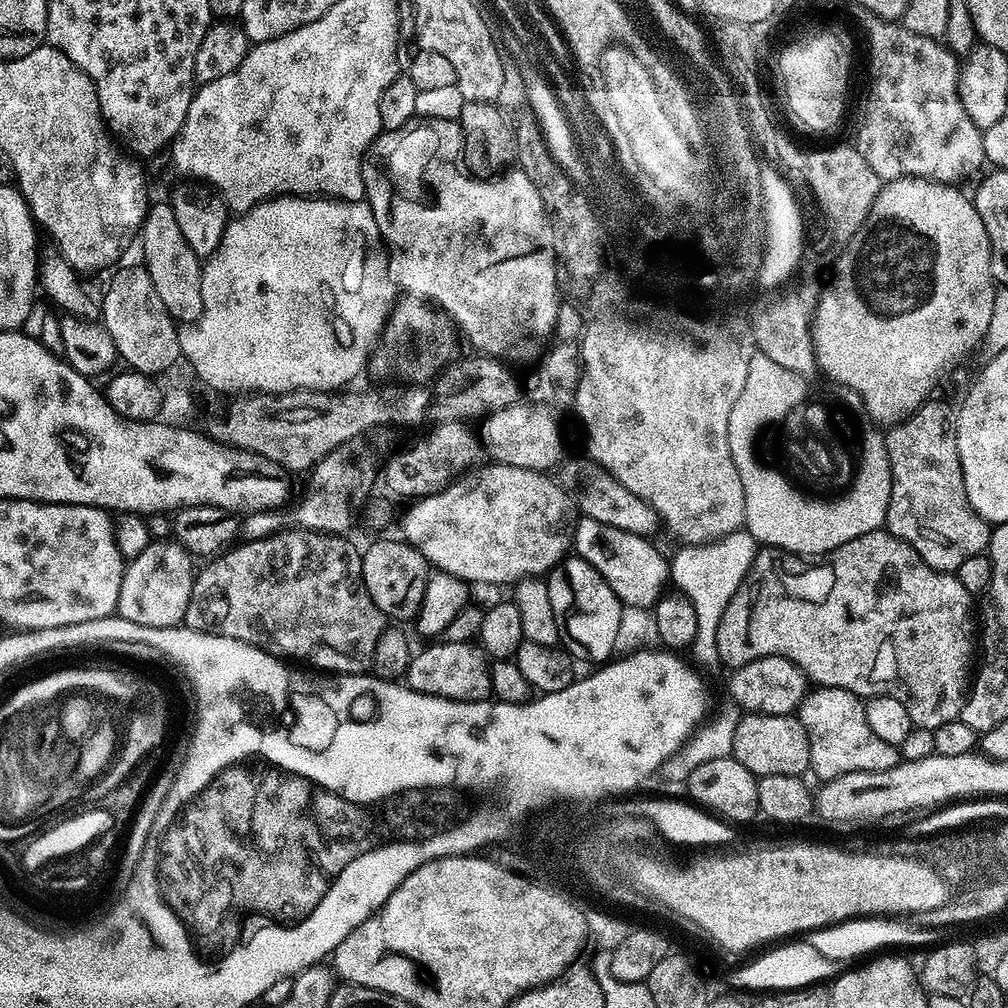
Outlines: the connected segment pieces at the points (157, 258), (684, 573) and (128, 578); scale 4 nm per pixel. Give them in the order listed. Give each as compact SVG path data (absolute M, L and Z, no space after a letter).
M153 203L144 215L144 224L138 233L138 244L144 247L142 267L150 274L150 282L154 282L154 290L158 290L158 298L162 298L162 306L172 319L177 322L196 321L203 308L202 304L202 260L190 250L190 242L186 242L178 218L174 218L171 203Z
M746 530L731 532L722 538L712 540L708 544L694 544L681 547L681 552L670 560L670 580L677 584L679 595L694 606L694 618L698 618L696 640L692 643L691 655L715 658L718 654L716 635L718 622L722 622L722 614L726 614L726 606L730 606L730 598L742 586L750 566L754 562L758 545L756 539Z
M172 540L153 541L125 567L117 615L142 626L177 627L185 616L195 580L193 557Z

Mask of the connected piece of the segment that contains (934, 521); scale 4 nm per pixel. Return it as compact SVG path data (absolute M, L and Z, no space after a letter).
M929 398L914 415L902 424L887 429L884 441L890 458L892 489L888 503L887 531L893 532L899 540L905 540L935 572L955 573L966 562L966 558L981 555L987 549L990 539L990 525L970 506L964 489L962 466L956 445L954 408L944 400Z

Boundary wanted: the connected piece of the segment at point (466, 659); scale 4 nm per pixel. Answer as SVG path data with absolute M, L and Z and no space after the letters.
M443 639L429 644L432 645L422 649L421 652L419 649L409 662L406 669L407 687L422 694L430 694L447 700L461 700L462 702L478 702L479 700L487 700L492 696L492 669L489 657L483 648L472 642L446 642Z

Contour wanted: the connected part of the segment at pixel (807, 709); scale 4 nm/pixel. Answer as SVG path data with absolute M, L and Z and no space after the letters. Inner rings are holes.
M813 687L799 706L798 718L810 742L810 772L817 776L817 781L833 780L851 772L881 772L901 763L899 747L882 742L870 730L864 700L850 690Z

